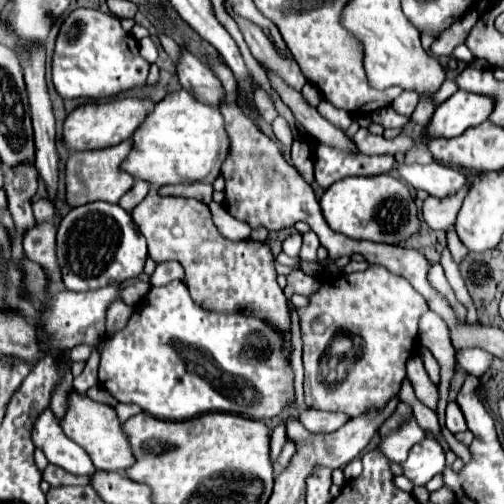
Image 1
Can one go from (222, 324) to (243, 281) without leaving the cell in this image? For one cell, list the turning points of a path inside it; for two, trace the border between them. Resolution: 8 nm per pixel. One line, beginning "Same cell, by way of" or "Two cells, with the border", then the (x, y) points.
Two cells, with the border (184, 280), (193, 301), (202, 308), (213, 313), (242, 313), (246, 316), (260, 318), (274, 332), (279, 334)

